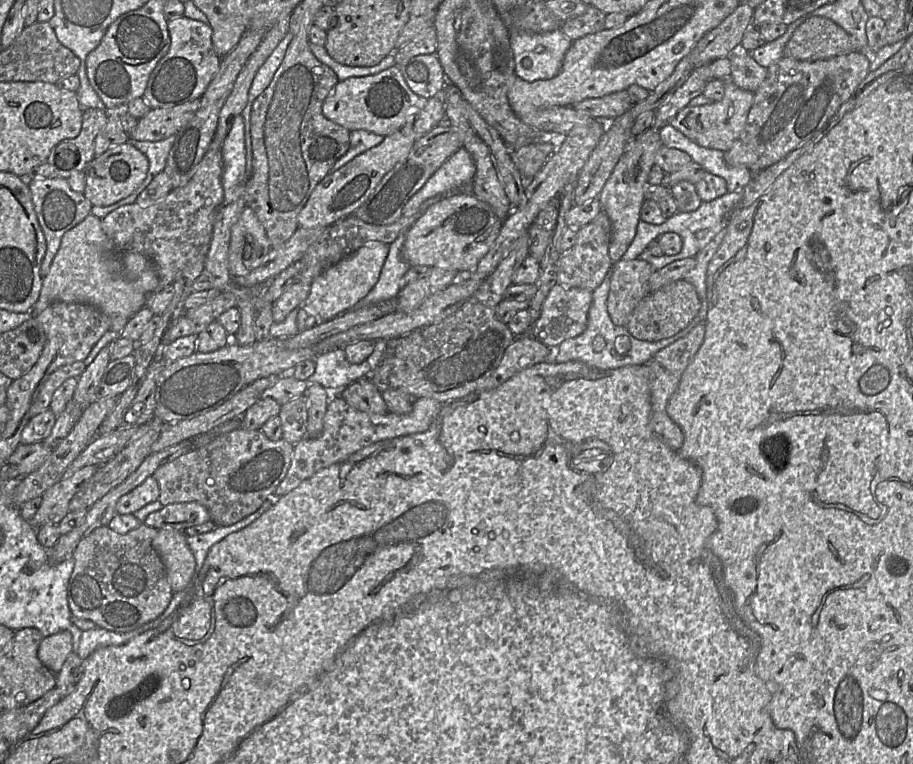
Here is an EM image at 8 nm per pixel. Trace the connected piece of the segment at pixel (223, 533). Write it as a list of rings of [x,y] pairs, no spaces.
[[[262,504],[262,506],[257,511],[234,524],[217,527],[212,531],[200,535],[187,536],[187,543],[196,561],[196,574],[204,565],[204,561],[206,559],[208,551],[211,549],[213,545],[220,542],[222,539],[224,539],[231,533],[239,531],[242,528],[250,525],[252,522],[258,519],[263,513],[264,504]]]

